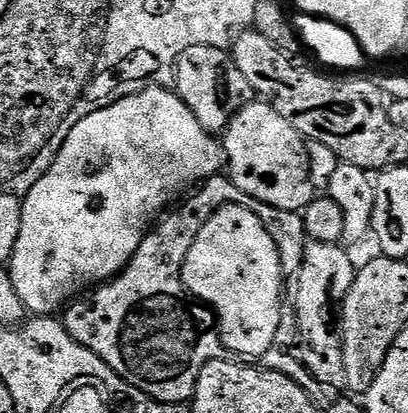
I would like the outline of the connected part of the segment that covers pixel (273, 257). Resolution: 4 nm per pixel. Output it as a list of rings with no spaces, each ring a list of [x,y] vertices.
[[[227,204],[211,216],[191,246],[183,264],[183,282],[196,299],[215,311],[221,340],[229,353],[261,359],[279,339],[282,271],[277,244],[261,219],[244,206]]]

